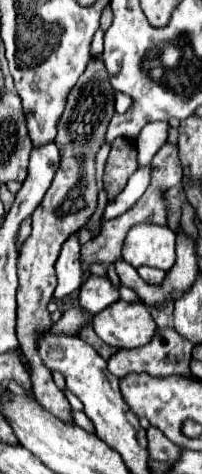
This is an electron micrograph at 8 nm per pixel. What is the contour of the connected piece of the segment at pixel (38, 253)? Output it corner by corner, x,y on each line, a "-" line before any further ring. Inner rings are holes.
91,57
91,61
87,63
87,69
79,77
79,83
75,83
75,87
67,95
67,105
59,121
59,133
55,137
55,145
61,151
61,163
59,163
59,169
55,173
55,179
49,191
45,193
43,201
31,215
33,233
23,243
19,263
17,263
19,265
17,339
27,359
27,365
31,369
33,395
47,411
51,411
55,417
63,421
71,421
71,407
63,391
55,385
51,371
39,359
37,341
39,341
39,331
49,331
51,327
47,303
51,301
55,285
57,285
55,261
59,257
61,245
73,233
77,233
87,223
87,219
91,219
91,215
95,213
95,207
97,207
95,157
99,149
103,147
103,135
107,133
107,123
111,121
113,113
115,113
115,91
111,87
111,81
107,79
107,69
103,67
101,57

